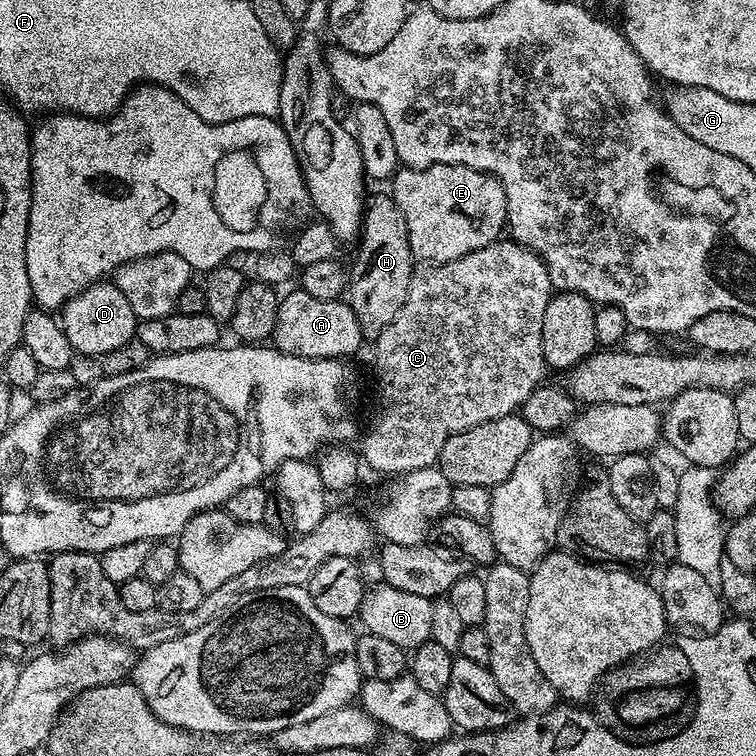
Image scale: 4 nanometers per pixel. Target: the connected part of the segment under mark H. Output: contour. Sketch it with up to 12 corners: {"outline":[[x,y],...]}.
{"outline":[[367,199],[346,300],[374,342],[414,271],[406,218]]}

